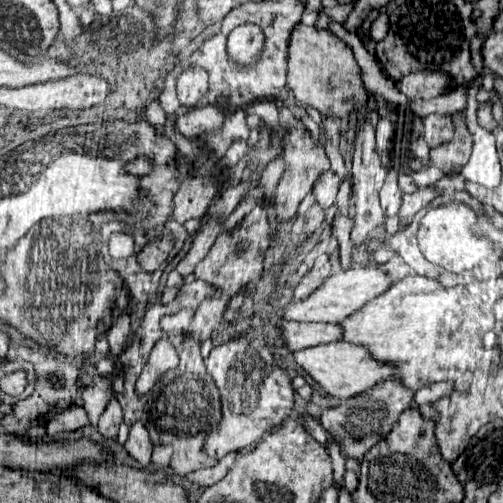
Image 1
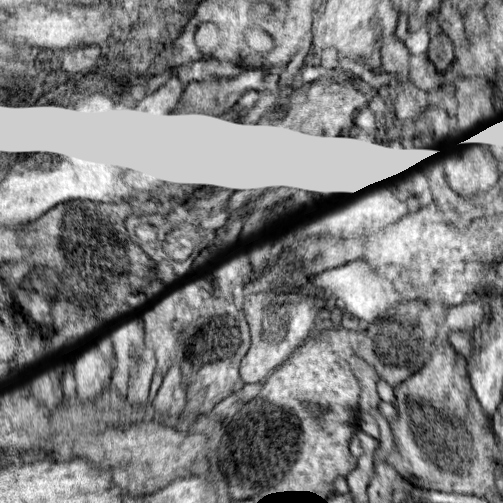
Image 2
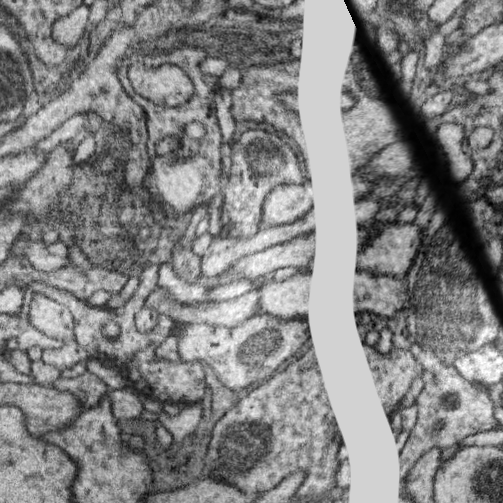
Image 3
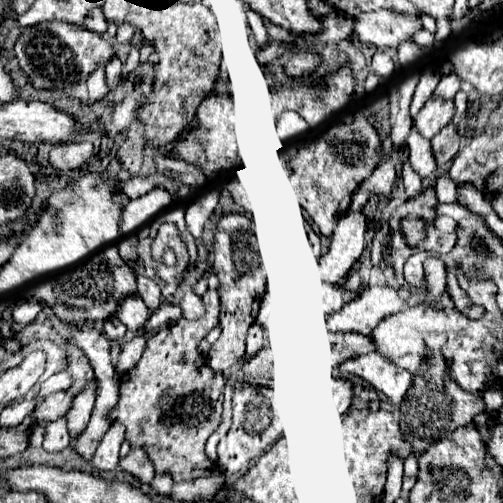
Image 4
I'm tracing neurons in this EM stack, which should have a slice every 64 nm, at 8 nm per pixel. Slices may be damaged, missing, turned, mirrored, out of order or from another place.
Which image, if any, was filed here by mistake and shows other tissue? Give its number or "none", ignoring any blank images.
none

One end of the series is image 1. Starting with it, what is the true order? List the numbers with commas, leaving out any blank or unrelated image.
1, 2, 4, 3

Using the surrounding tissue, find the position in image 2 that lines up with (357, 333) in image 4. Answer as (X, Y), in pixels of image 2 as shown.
(324, 242)

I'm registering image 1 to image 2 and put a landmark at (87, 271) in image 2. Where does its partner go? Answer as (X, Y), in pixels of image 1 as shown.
(49, 311)

